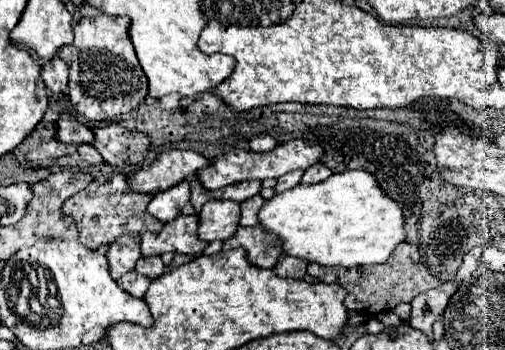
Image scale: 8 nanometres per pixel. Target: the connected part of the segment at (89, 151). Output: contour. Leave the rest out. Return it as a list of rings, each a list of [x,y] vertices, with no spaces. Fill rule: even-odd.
[[[80,145],[80,147],[78,147],[78,153],[80,153],[80,157],[82,157],[84,161],[88,161],[88,163],[92,163],[92,165],[102,163],[100,153],[98,153],[92,145]]]

